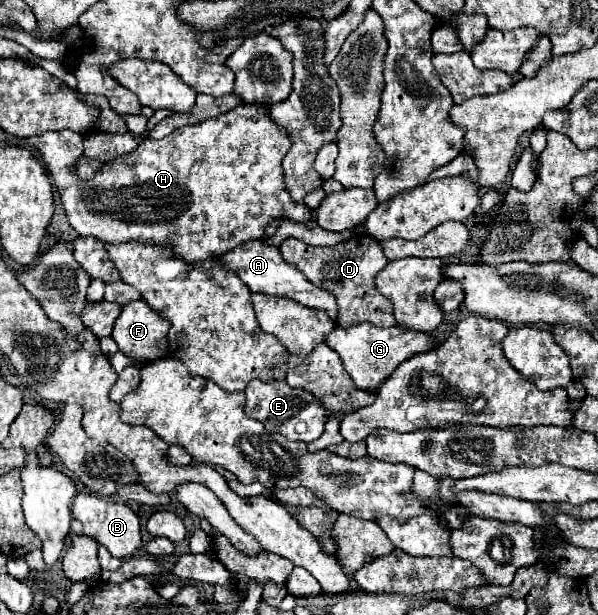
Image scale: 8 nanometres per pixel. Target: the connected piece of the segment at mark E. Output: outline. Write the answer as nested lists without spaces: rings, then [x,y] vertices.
[[[252,379],[244,393],[246,393],[246,405],[244,405],[246,415],[262,421],[268,431],[282,433],[290,441],[304,441],[304,443],[310,443],[324,433],[324,425],[328,421],[328,409],[324,409],[316,399],[316,395],[312,395],[310,391],[290,387],[286,379],[272,379],[272,381]]]

